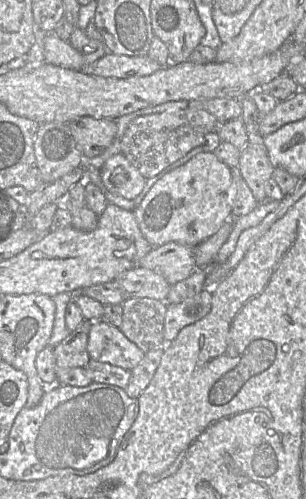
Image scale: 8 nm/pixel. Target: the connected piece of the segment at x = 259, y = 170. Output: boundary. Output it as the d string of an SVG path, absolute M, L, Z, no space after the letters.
M248 142L241 149L239 169L255 199L259 203L267 200L265 184L272 177L274 167L265 145Z

